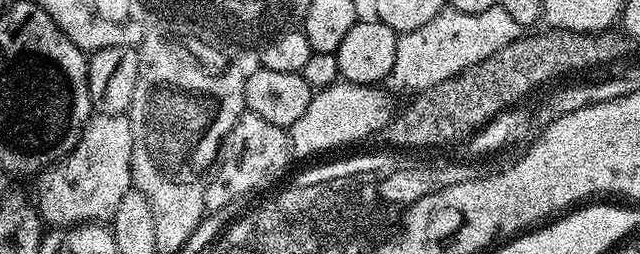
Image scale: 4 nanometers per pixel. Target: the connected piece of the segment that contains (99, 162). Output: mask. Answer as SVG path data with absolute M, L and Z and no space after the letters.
M126 114L91 117L74 151L37 175L36 205L43 223L50 228L109 223L132 188L130 165L133 147L134 133Z

